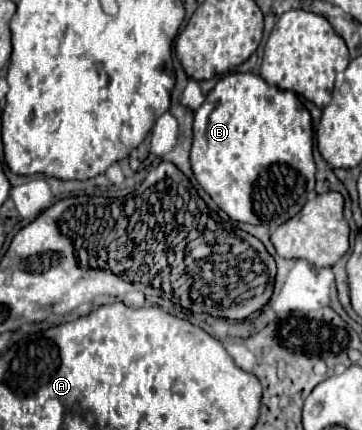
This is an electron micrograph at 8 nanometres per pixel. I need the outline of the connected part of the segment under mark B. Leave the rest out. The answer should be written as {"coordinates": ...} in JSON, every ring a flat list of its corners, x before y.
{"coordinates":[[229,73,217,81,217,85,207,93,205,103,195,111,195,123,193,123,193,147,191,147,191,167,195,173,197,183,211,195,211,199,235,221,253,223,253,225,265,225,269,231,285,223,287,219,295,217,303,203,313,199,315,193,315,161,313,161,313,126,311,115,305,109,305,105,297,99,293,91,285,91,279,87,271,87,265,83,261,75,255,73]]}

